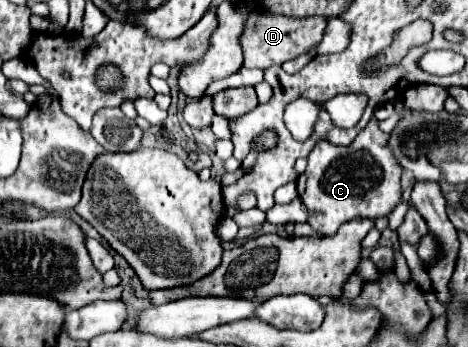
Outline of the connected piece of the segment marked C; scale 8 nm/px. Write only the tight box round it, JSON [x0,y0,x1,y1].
[298,118,402,236]

